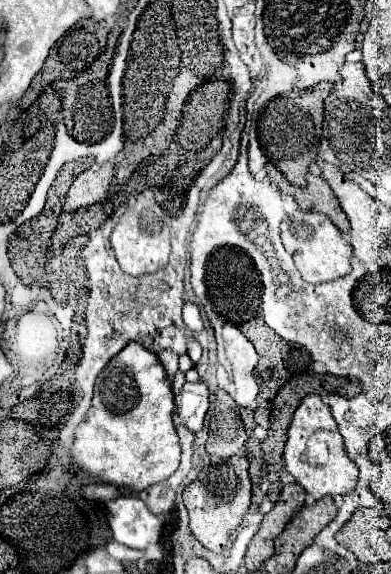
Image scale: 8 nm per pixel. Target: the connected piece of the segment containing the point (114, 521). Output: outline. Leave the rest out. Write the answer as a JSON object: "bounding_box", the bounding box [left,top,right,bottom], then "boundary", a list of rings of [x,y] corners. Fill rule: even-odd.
{"bounding_box":[107,496,163,550],"boundary":[[[137,496],[117,498],[107,504],[107,510],[113,540],[119,544],[145,550],[149,544],[159,542],[163,522]]]}

